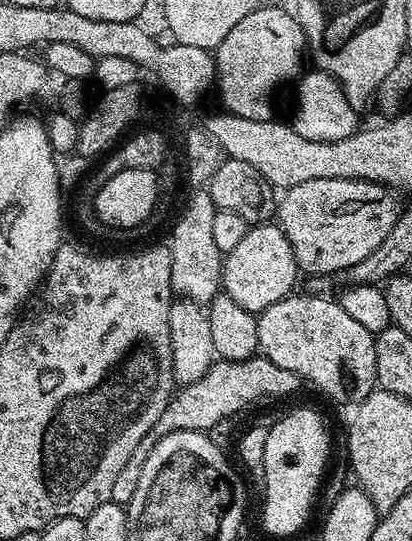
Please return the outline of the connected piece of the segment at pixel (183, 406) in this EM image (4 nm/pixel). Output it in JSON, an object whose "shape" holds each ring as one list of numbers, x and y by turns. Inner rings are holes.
{"shape":[[253,356,241,362,223,360,213,362,206,376,194,380,194,384,179,387,166,404,166,408,162,408,162,416,154,420,150,432,142,436,138,448,134,448,130,460,126,460,122,472,118,472,112,501,117,502,119,506,127,507,128,501,134,496,134,488,138,488,138,476,142,476,142,464,146,464,146,456,154,452,154,444,158,444,162,436,170,436,170,432,183,430,212,432,219,422,224,422,231,414,246,409,251,402,256,402,259,398,284,398,287,394,294,393,299,386,302,386,302,380,297,374,286,372,286,368,278,368,278,364,263,356]]}

